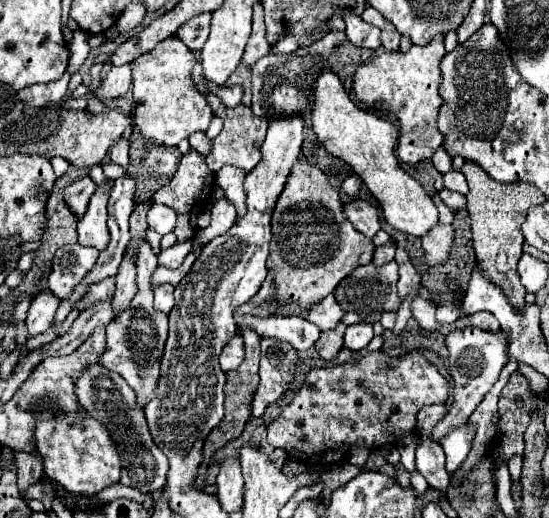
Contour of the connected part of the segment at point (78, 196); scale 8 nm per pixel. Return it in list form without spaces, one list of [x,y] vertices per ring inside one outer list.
[[[85,175],[85,177],[73,181],[71,185],[65,187],[63,199],[65,199],[67,207],[71,209],[71,213],[77,217],[77,221],[83,219],[87,205],[89,205],[89,199],[95,193],[95,189],[97,189],[97,185],[93,183],[93,179],[89,175]]]

